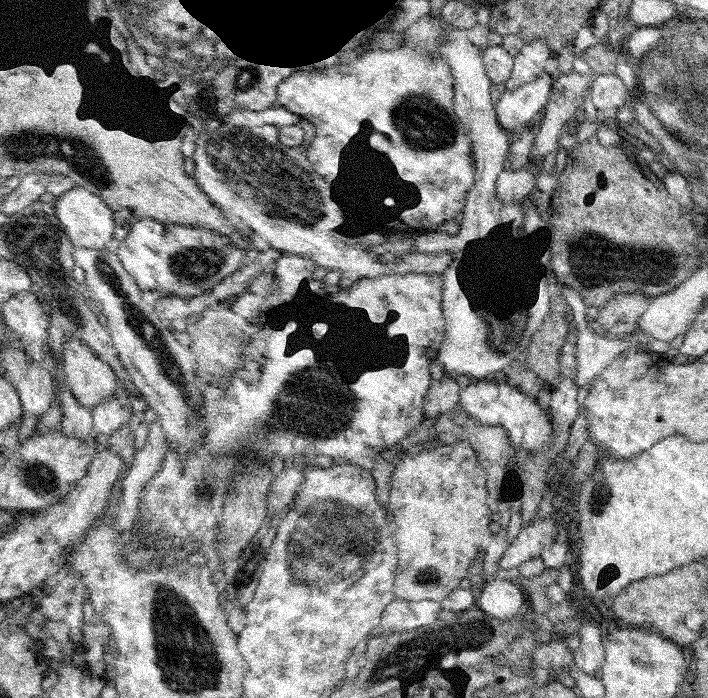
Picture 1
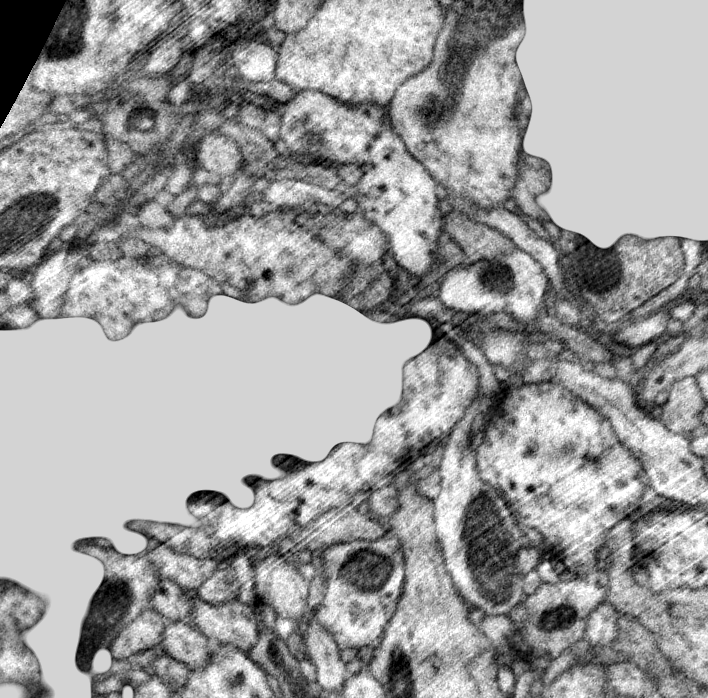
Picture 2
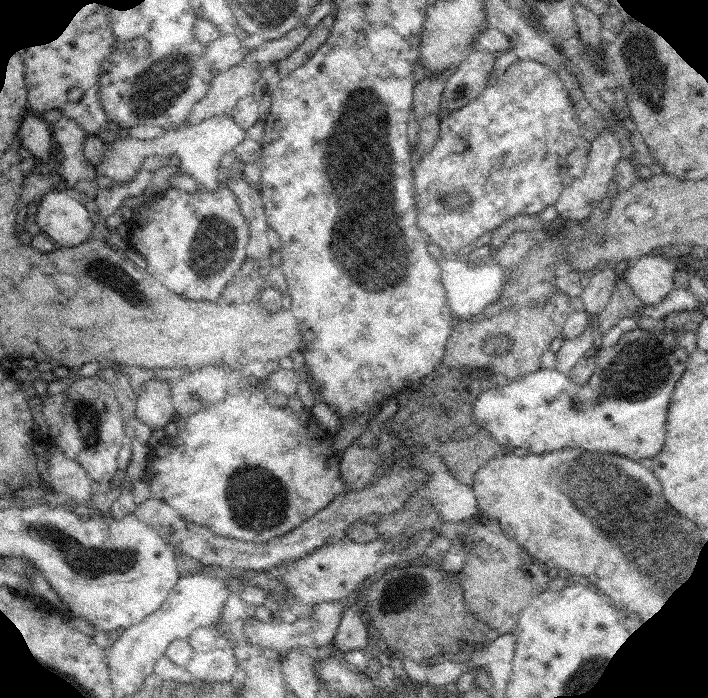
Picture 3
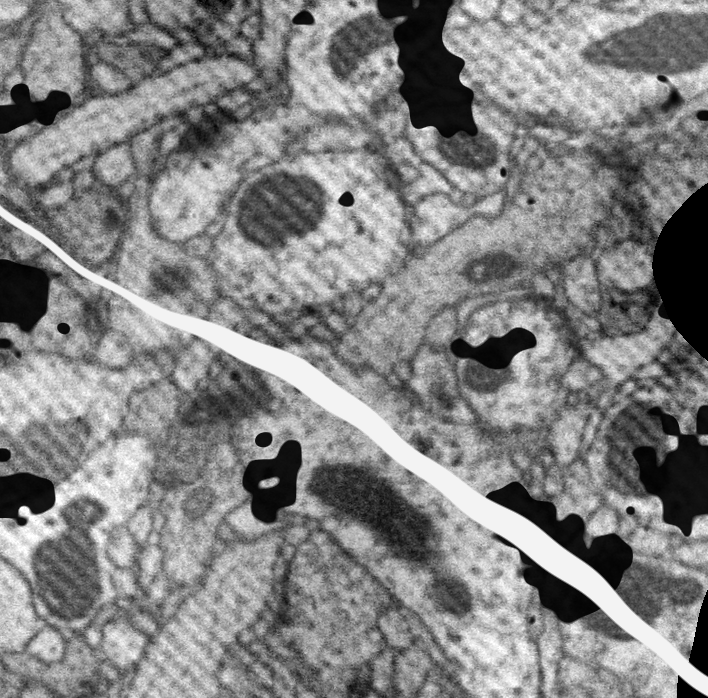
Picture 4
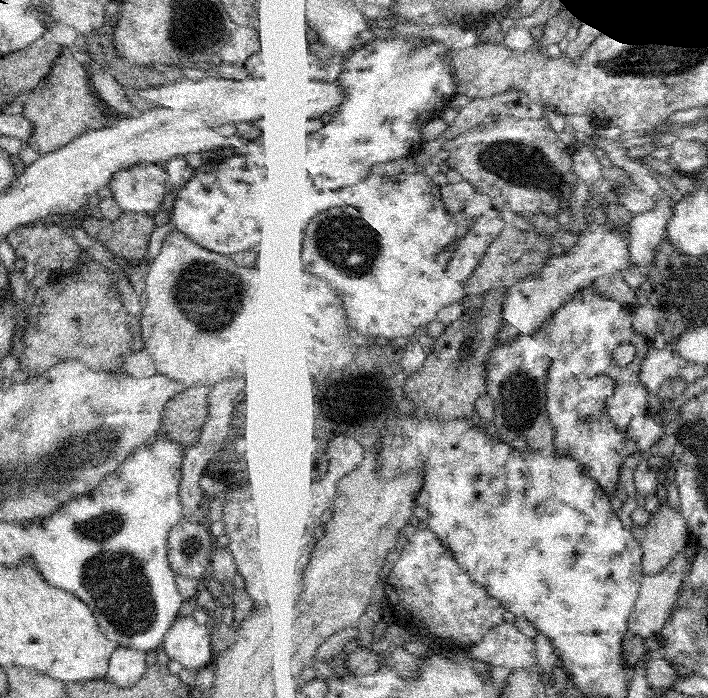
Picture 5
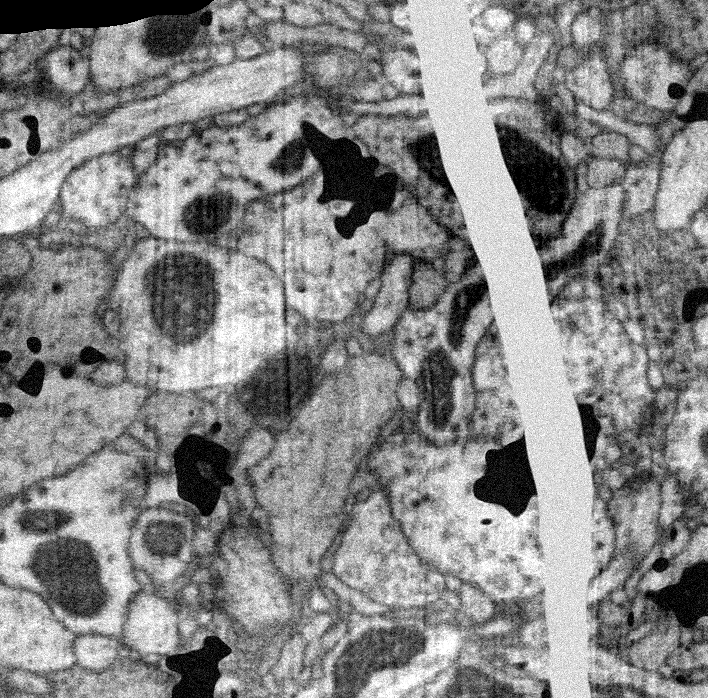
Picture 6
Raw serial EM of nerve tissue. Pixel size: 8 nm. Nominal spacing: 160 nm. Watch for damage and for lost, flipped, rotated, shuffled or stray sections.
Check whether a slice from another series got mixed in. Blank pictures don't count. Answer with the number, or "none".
none

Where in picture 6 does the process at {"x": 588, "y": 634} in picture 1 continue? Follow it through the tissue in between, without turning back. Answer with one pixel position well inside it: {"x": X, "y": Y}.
{"x": 95, "y": 653}

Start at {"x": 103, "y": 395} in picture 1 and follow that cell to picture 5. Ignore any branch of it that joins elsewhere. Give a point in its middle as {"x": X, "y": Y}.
{"x": 666, "y": 532}

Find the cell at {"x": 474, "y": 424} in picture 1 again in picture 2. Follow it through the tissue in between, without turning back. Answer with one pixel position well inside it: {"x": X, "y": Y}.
{"x": 353, "y": 235}

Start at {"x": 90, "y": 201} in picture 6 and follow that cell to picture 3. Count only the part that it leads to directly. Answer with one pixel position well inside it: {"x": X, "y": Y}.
{"x": 351, "y": 633}

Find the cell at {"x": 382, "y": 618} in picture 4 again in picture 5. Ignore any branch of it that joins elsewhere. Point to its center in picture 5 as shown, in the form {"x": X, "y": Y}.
{"x": 505, "y": 646}

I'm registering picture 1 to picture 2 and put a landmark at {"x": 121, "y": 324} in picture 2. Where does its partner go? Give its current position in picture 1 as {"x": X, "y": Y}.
{"x": 283, "y": 647}

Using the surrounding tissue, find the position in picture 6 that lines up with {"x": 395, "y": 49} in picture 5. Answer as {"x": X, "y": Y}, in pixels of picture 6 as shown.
{"x": 318, "y": 24}

